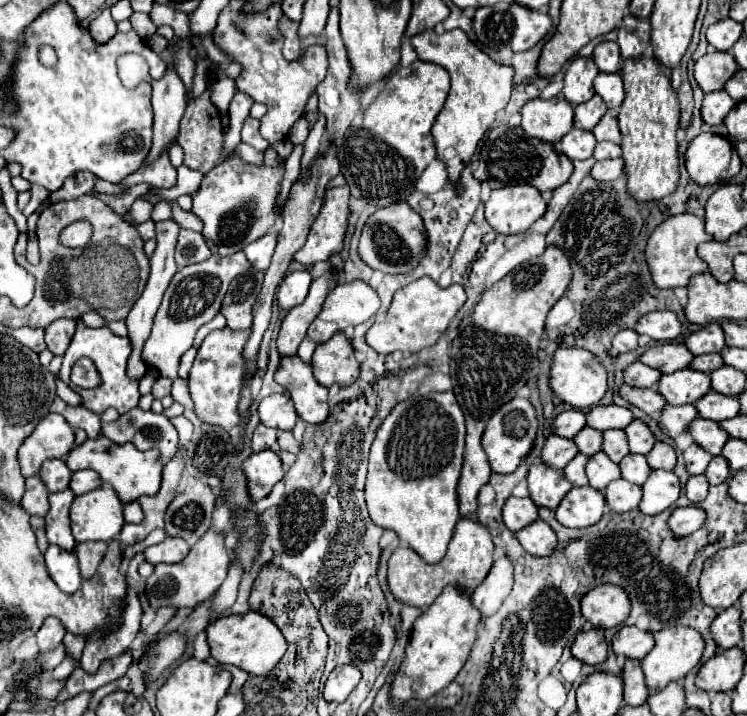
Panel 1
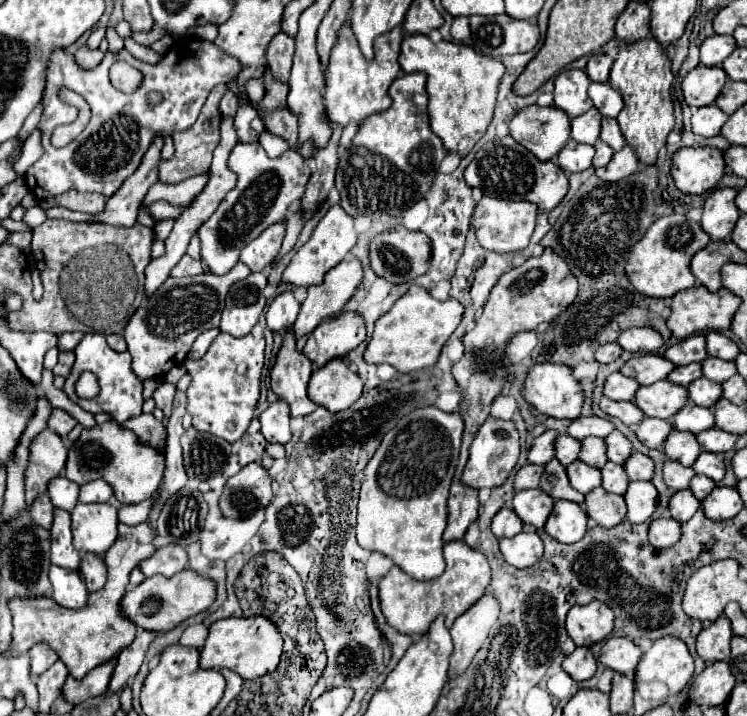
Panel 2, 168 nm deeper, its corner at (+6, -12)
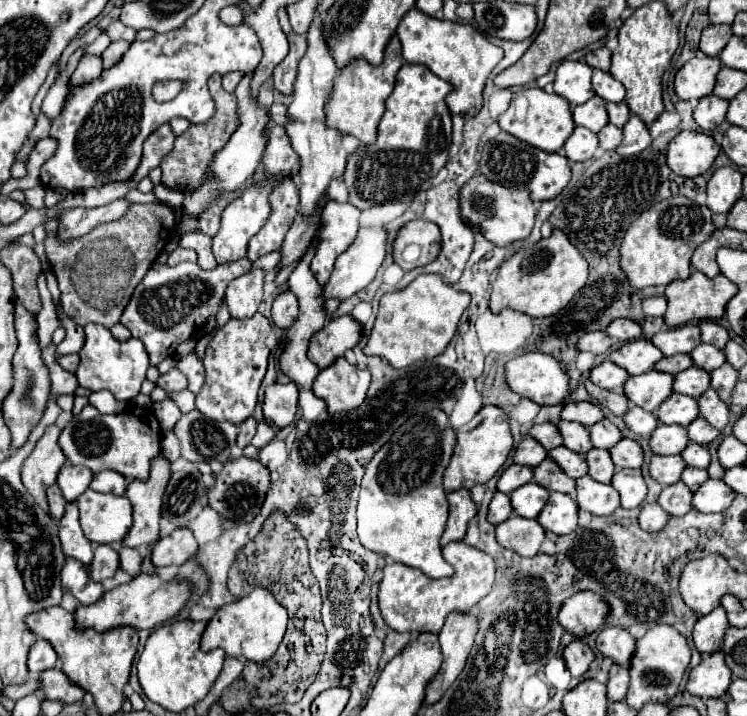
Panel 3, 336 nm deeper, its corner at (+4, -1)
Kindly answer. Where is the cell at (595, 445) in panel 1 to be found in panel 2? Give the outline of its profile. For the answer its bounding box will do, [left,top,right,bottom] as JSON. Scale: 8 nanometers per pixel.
[554,434,580,466]

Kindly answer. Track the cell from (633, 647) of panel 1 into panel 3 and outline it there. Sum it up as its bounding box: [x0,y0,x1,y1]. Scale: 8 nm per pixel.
[596,627,636,667]

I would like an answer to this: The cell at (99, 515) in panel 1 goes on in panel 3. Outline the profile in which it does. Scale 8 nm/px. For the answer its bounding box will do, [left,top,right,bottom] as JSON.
[78,489,132,545]

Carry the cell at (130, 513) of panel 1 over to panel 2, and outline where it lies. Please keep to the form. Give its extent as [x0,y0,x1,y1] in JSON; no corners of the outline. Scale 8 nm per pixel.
[118,496,156,526]

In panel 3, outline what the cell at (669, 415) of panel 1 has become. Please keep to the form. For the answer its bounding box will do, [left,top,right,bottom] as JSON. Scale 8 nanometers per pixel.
[624,405,658,435]

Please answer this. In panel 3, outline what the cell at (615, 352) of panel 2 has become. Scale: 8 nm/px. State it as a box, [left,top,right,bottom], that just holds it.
[578,331,612,355]

